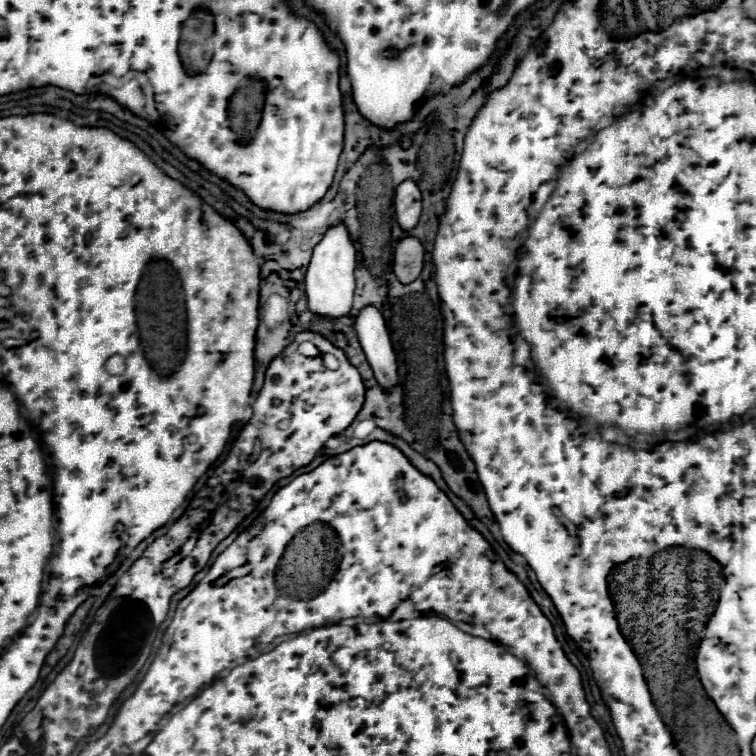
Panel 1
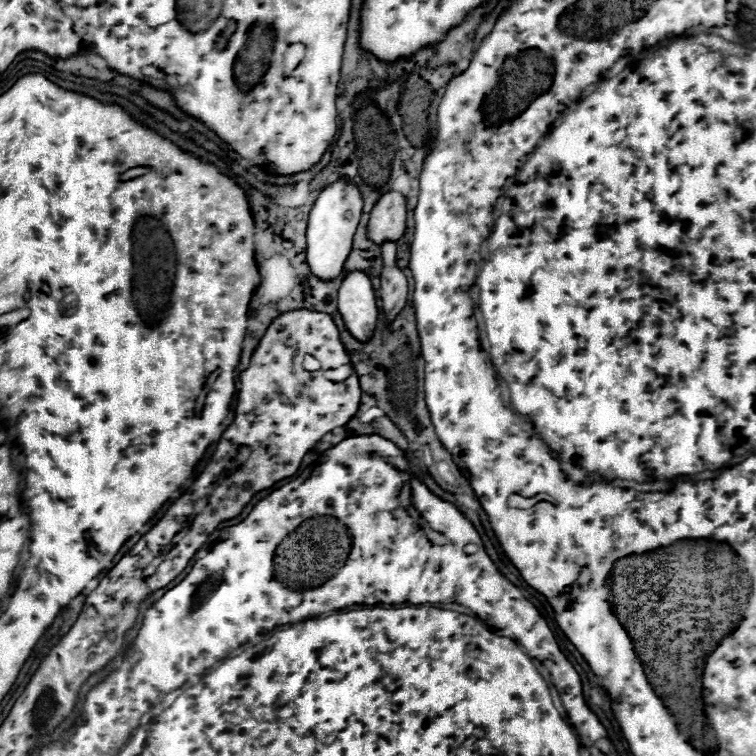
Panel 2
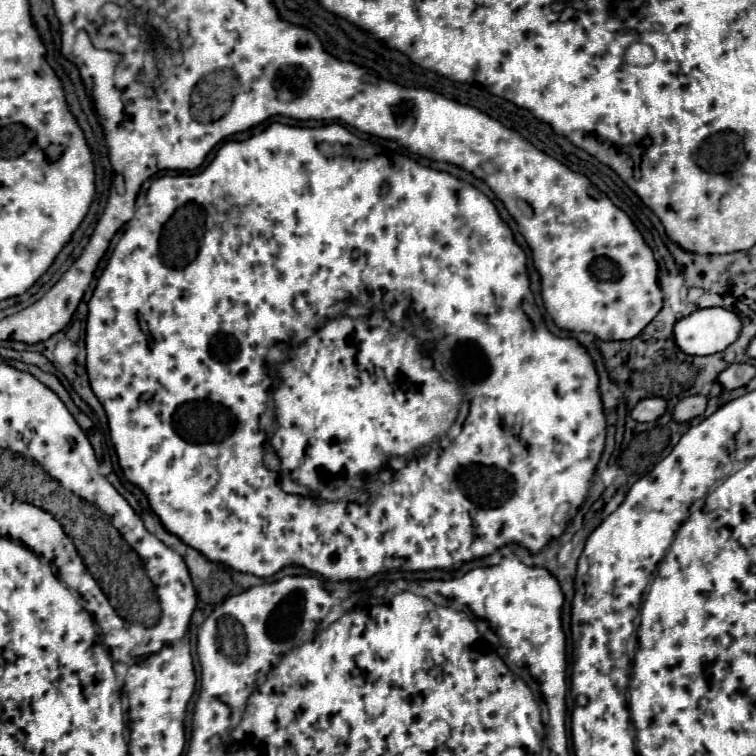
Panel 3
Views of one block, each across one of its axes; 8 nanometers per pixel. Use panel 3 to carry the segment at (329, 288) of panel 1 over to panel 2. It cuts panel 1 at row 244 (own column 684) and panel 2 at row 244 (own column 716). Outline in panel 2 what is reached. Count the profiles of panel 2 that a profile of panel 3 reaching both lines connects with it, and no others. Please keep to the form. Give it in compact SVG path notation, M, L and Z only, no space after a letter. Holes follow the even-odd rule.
M340 176L338 180L330 182L316 198L310 214L308 214L308 230L306 230L306 260L310 264L310 270L322 278L322 280L332 280L340 276L344 260L348 258L354 242L354 234L360 222L362 214L362 194L358 186L346 178Z

